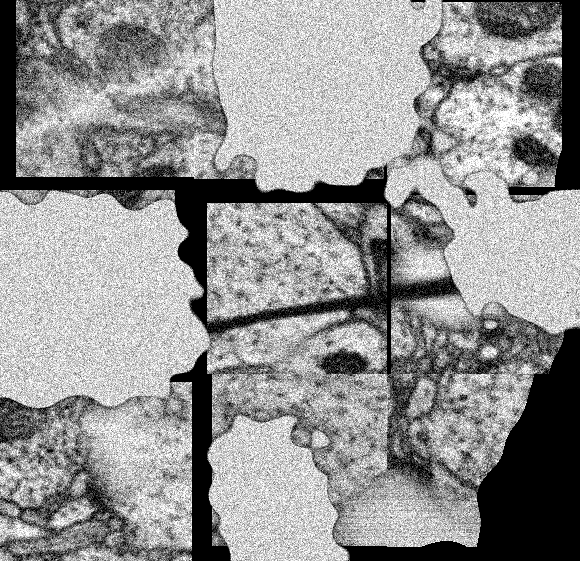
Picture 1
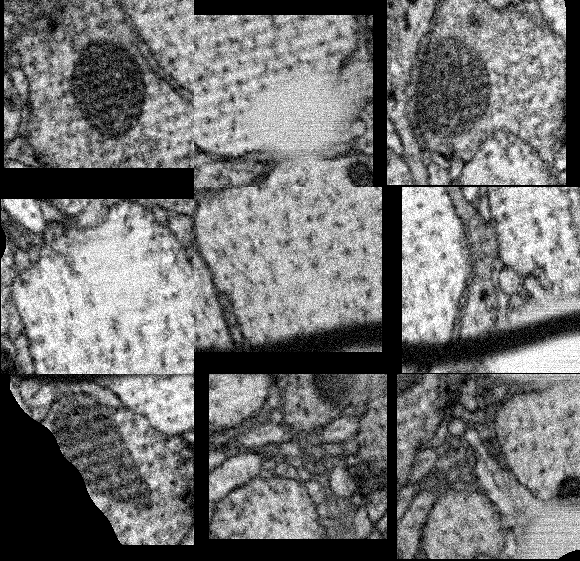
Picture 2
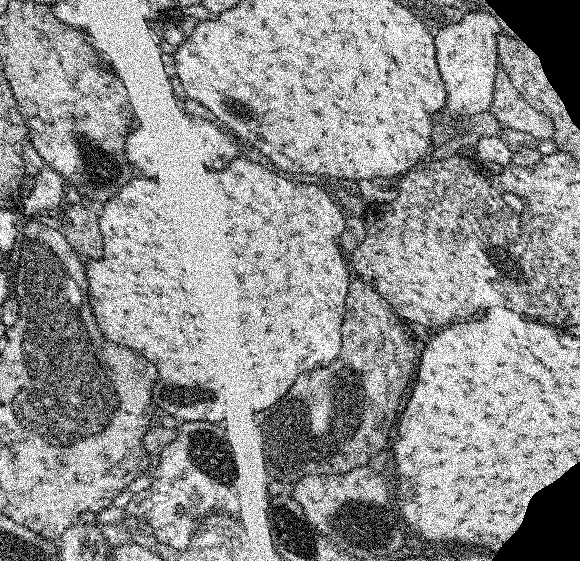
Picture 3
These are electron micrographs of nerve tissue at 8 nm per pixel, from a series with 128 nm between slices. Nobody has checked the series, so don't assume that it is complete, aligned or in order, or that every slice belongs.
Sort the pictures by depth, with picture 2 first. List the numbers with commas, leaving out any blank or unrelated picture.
2, 1, 3

